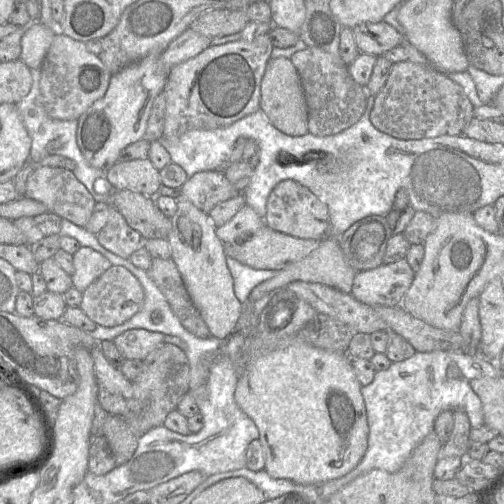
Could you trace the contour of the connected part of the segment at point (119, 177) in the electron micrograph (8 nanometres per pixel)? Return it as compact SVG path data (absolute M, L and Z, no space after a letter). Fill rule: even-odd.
M146 159L118 161L106 170L115 190L130 190L155 198L161 185L159 171Z

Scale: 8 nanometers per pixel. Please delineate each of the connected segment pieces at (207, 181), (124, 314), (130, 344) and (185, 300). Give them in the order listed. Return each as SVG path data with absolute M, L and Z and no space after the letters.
M222 170L195 173L186 180L180 193L207 215L219 202L239 194Z
M112 265L83 291L80 309L97 325L114 327L128 321L143 306L144 289L125 267Z
M131 329L113 339L124 359L144 360L160 344L164 334L146 329Z
M154 258L151 267L146 272L188 332L198 338L211 336L209 328L194 306L172 258Z

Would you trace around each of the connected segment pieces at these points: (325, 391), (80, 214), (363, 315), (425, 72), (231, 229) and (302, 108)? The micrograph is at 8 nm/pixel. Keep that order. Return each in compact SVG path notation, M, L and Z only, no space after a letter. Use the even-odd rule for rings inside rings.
M305 342L293 343L252 360L237 379L234 398L258 429L265 457L264 471L276 479L317 484L353 470L368 445L369 427L361 387L347 353L317 348Z
M34 166L27 179L24 196L44 204L47 212L57 214L62 219L83 228L87 225L97 203L72 171L50 166Z
M293 281L286 289L319 313L348 325L358 333L371 334L388 330L373 307L357 301L351 294L324 284L304 281Z
M409 60L394 63L383 88L374 98L370 121L379 131L402 140L460 135L472 120L474 106L460 85L431 66Z
M245 204L228 222L216 227L215 234L223 244L227 244L255 233L264 225L264 219Z
M272 58L267 63L260 83L260 108L270 122L283 133L302 136L308 133L308 108L300 76L291 60Z

